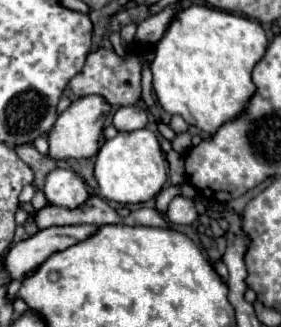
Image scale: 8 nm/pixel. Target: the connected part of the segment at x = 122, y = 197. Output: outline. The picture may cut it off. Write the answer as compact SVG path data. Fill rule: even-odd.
M142 128L134 132L118 132L116 138L106 140L96 156L94 178L98 182L100 196L118 204L140 204L154 198L166 182L166 156L160 150L158 138L152 130Z

